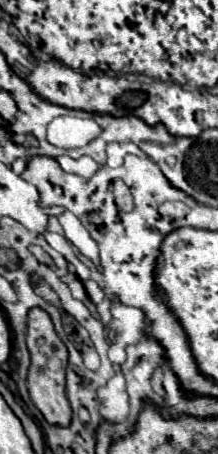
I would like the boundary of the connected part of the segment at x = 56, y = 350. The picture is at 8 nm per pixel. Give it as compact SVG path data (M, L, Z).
M33 308L29 312L27 320L27 348L31 354L31 366L29 366L29 394L33 404L41 410L43 418L53 426L69 426L71 424L71 404L65 392L65 368L67 368L67 348L61 342L61 338L55 332L55 326L51 322L51 316L43 308Z

